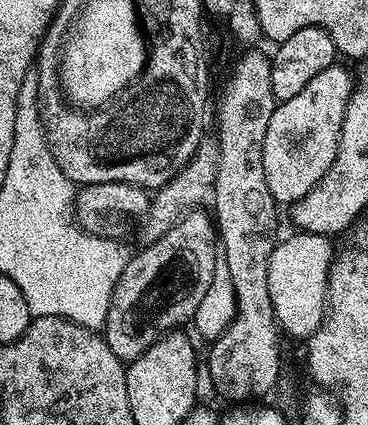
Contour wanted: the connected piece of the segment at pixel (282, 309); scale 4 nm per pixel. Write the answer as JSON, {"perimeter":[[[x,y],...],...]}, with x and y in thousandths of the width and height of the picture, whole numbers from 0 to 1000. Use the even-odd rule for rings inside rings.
{"perimeter":[[[837,544],[799,551],[783,562],[761,560],[731,607],[731,699],[739,701],[747,755],[766,786],[832,802],[880,755],[889,729],[889,664],[916,584],[883,553],[853,553]]]}

